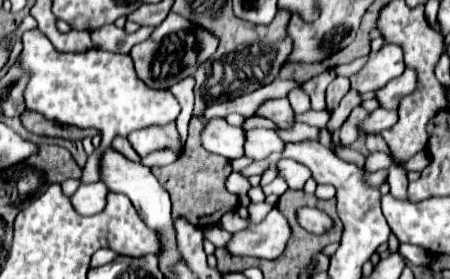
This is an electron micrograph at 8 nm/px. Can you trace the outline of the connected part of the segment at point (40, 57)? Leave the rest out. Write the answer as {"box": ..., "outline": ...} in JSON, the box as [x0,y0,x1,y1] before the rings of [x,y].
{"box":[22,29,180,183],"outline":[[[38,29],[26,31],[22,35],[22,43],[22,61],[32,71],[30,83],[24,91],[26,107],[42,113],[44,117],[50,117],[52,121],[62,121],[82,129],[94,127],[102,133],[99,147],[88,156],[82,169],[80,183],[98,181],[100,157],[110,148],[114,137],[126,137],[130,131],[148,125],[166,125],[176,121],[180,115],[180,105],[170,89],[150,89],[138,79],[130,55],[110,53],[102,49],[62,53],[56,51],[48,37]]]}

